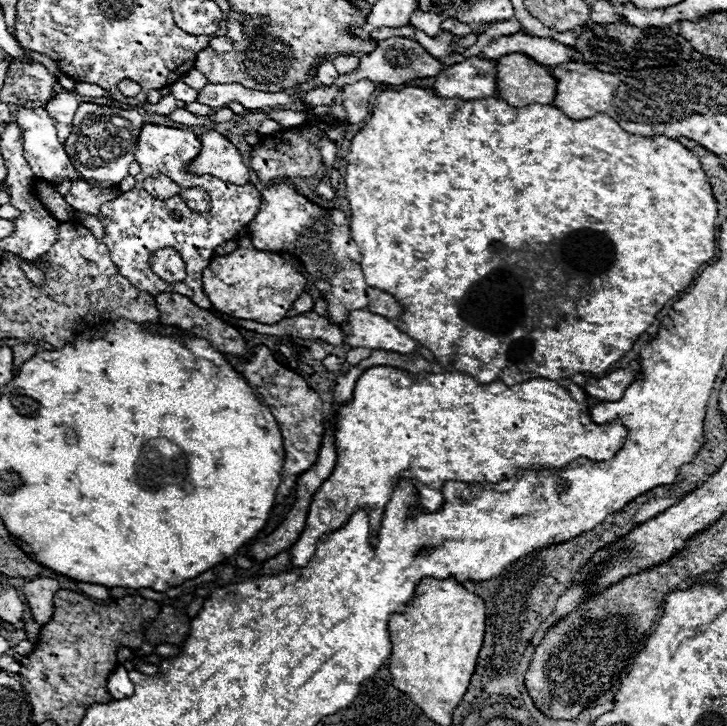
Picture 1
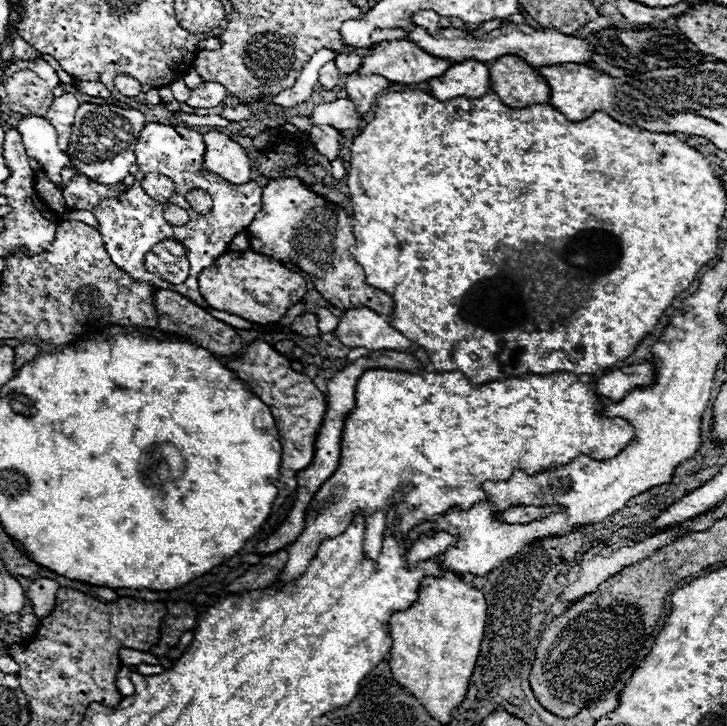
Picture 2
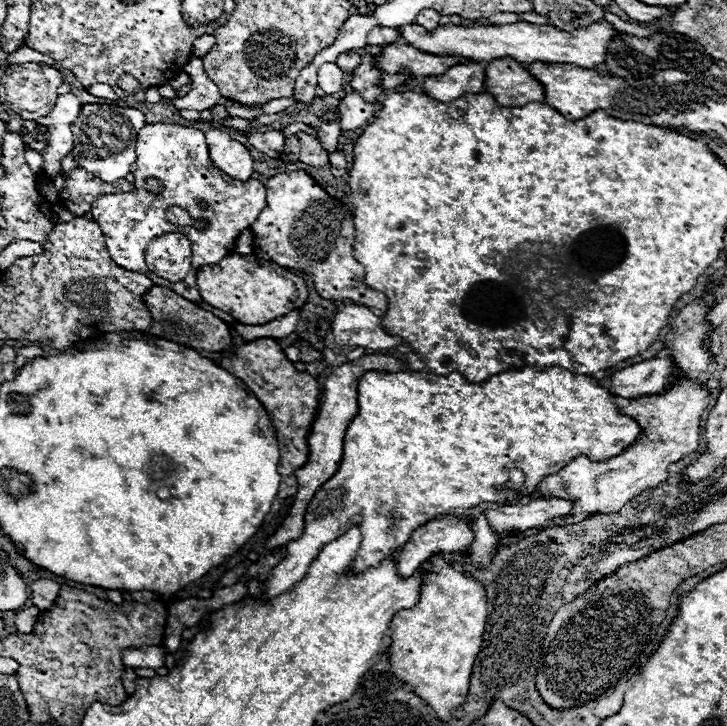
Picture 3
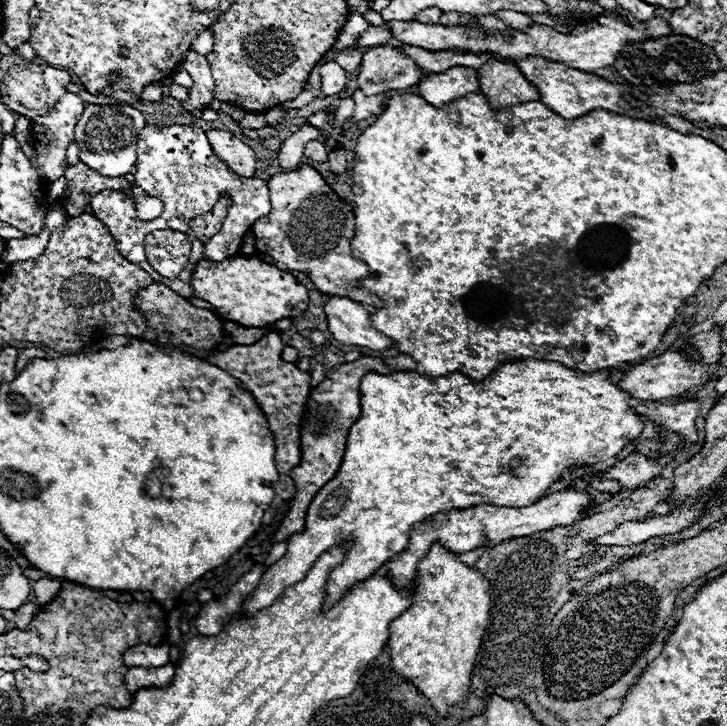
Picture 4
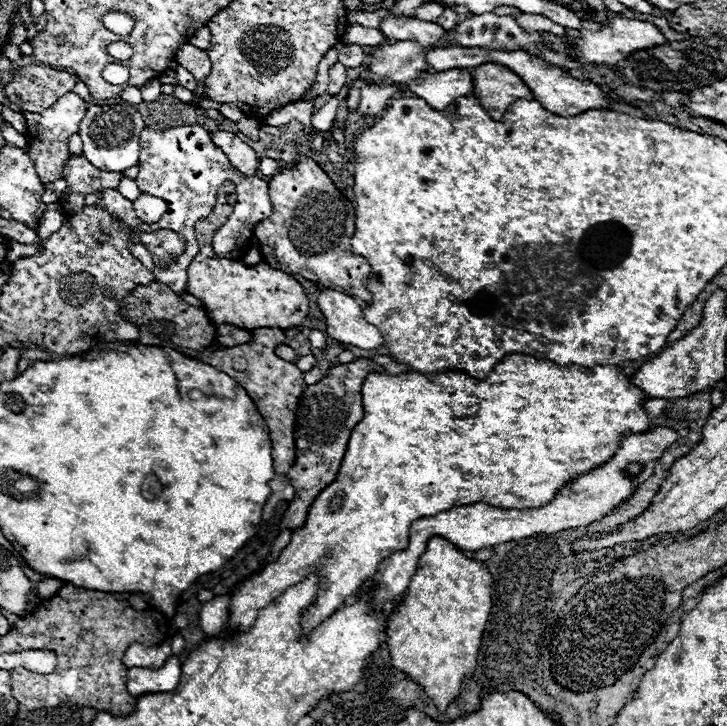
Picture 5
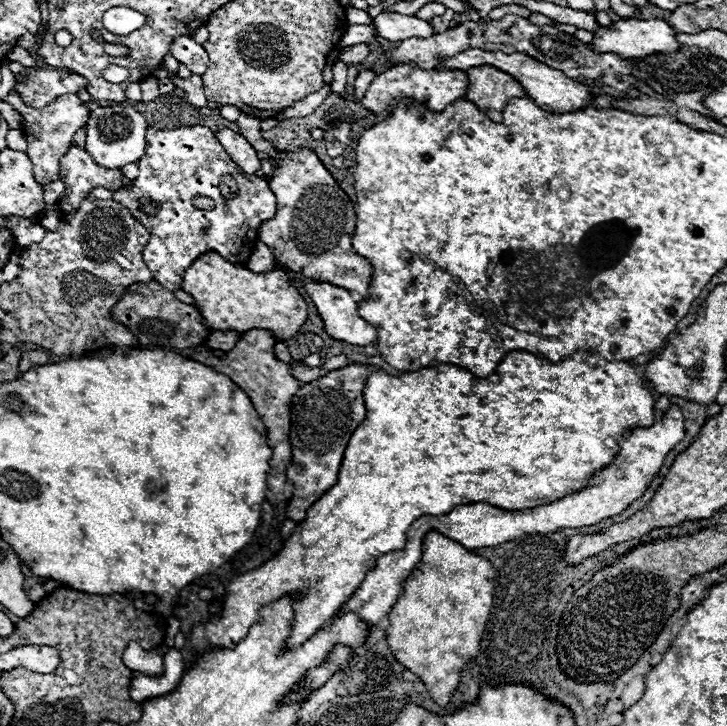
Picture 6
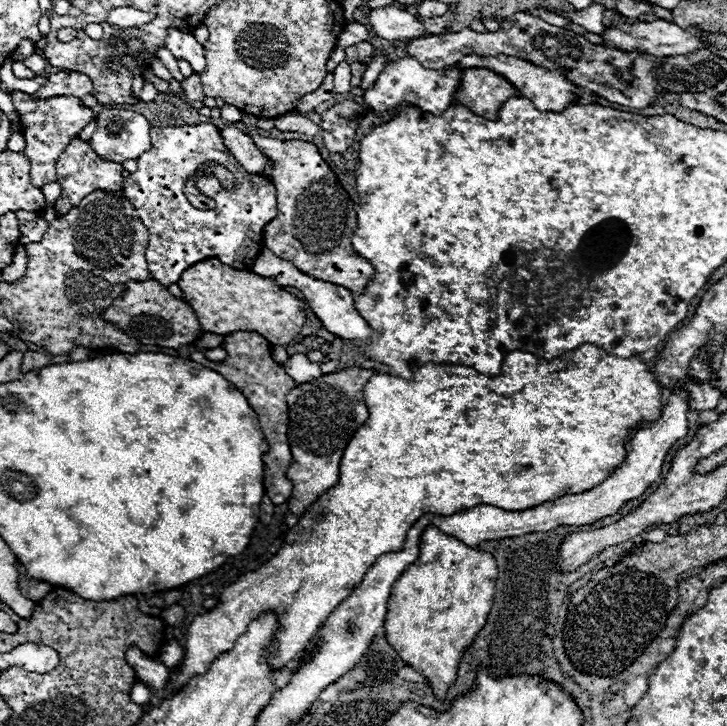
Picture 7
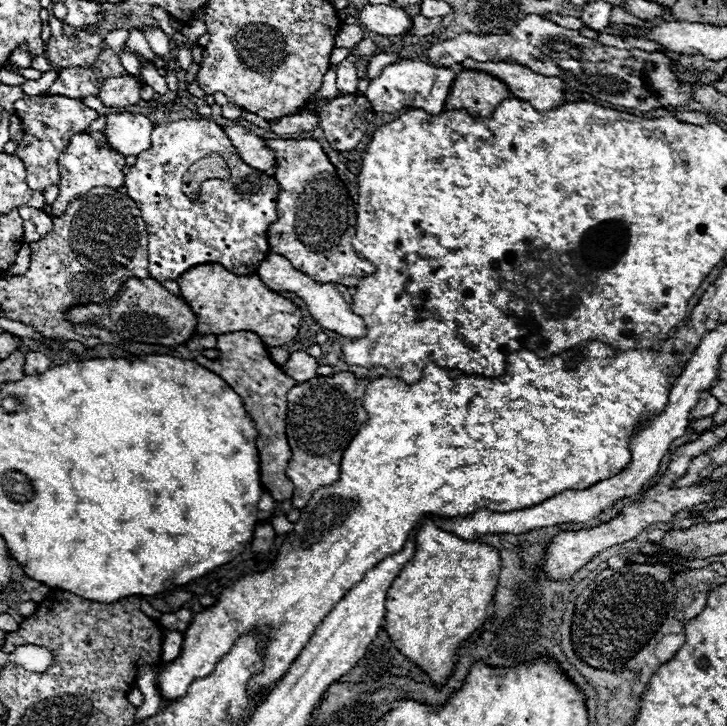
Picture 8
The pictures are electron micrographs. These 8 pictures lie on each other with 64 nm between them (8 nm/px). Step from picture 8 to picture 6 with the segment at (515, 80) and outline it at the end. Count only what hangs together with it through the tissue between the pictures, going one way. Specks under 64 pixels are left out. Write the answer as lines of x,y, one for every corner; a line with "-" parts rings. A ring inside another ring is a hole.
470,48
470,50
464,50
452,58
440,58
440,64
438,68
442,70
468,70
468,68
474,68
474,66
496,66
504,72
508,72
510,76
514,76
522,88
526,90
528,98
532,98
542,110
546,112
554,112
554,114
566,114
566,112
576,112
576,110
582,110
586,106
590,106
592,102
592,90
576,80
570,80
564,76
564,72
560,70
554,70
550,66
544,66
542,62
526,56
526,54
504,54
504,52
486,52
486,50
480,50
480,48

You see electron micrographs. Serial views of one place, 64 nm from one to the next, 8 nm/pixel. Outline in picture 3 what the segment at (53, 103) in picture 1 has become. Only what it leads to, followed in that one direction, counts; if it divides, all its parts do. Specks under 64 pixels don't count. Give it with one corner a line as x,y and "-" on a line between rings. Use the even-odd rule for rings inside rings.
74,94
58,96
56,106
50,114
38,122
50,128
50,150
44,154
42,172
46,176
60,174
60,160
72,150
72,124
80,112
82,104

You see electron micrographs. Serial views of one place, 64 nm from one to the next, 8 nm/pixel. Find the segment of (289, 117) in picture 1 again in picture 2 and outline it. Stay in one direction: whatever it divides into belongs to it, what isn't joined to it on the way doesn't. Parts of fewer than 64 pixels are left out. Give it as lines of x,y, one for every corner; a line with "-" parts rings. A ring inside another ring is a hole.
292,116
292,118
288,118
288,124
294,124
298,130
310,134
316,150
328,162
338,158
338,154
340,154
340,142
338,142
340,132
336,128
332,128
332,126
314,126
304,116

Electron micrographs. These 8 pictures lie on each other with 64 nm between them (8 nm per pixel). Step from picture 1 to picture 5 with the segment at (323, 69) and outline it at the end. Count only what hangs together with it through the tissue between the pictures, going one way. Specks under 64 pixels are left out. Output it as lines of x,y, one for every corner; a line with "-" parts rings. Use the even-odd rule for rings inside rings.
334,64
330,70
328,70
328,74
330,74
330,82
328,82
328,94
338,94
340,90
342,90
342,86
348,82
348,78
346,78
346,68
342,66
342,64

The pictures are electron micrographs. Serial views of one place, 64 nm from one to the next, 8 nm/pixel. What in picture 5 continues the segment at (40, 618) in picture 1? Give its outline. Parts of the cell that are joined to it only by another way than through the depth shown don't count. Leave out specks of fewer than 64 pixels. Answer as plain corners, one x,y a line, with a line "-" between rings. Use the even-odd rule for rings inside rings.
42,580
42,582
36,584
36,592
38,592
38,596
42,600
52,598
60,588
62,588
62,582
60,580

